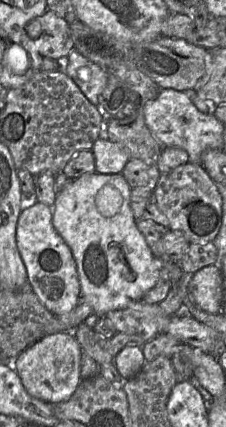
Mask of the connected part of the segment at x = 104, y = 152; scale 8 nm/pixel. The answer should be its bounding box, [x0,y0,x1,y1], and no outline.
[92,138,130,174]

